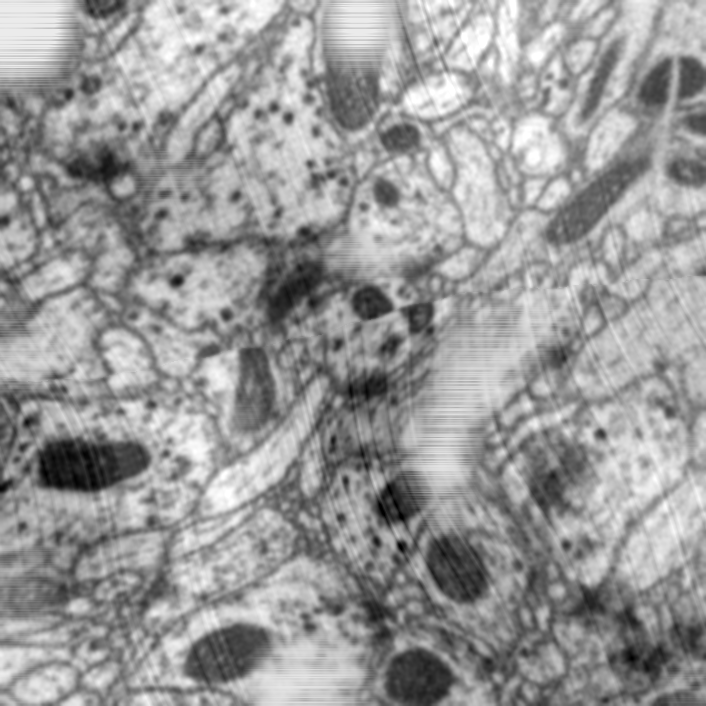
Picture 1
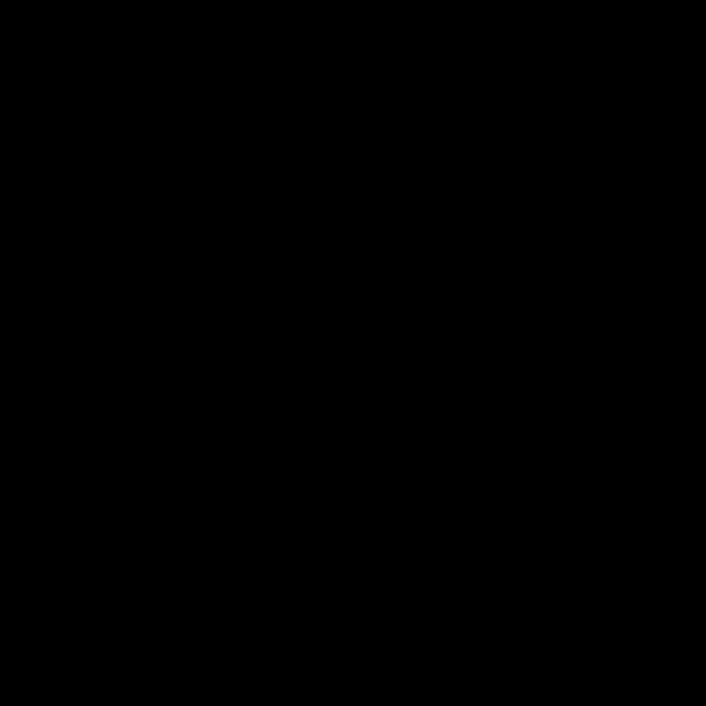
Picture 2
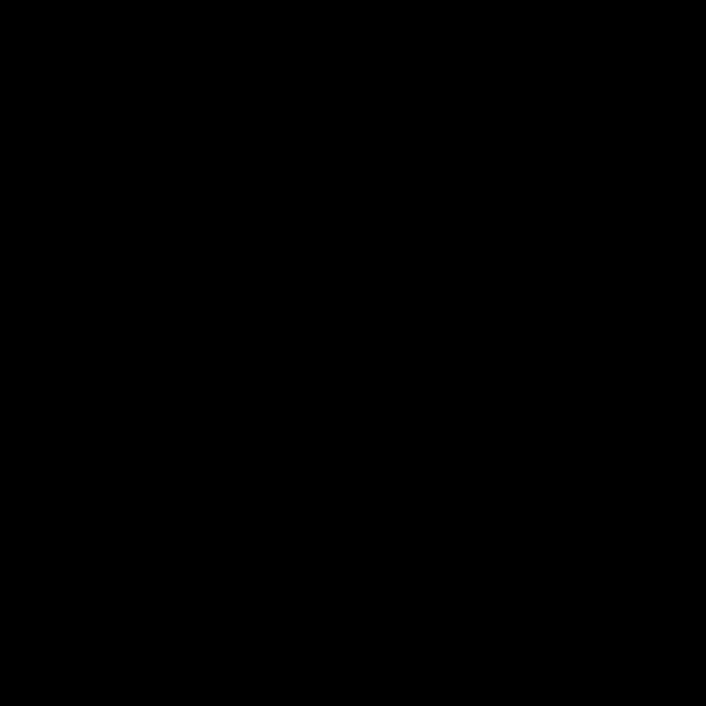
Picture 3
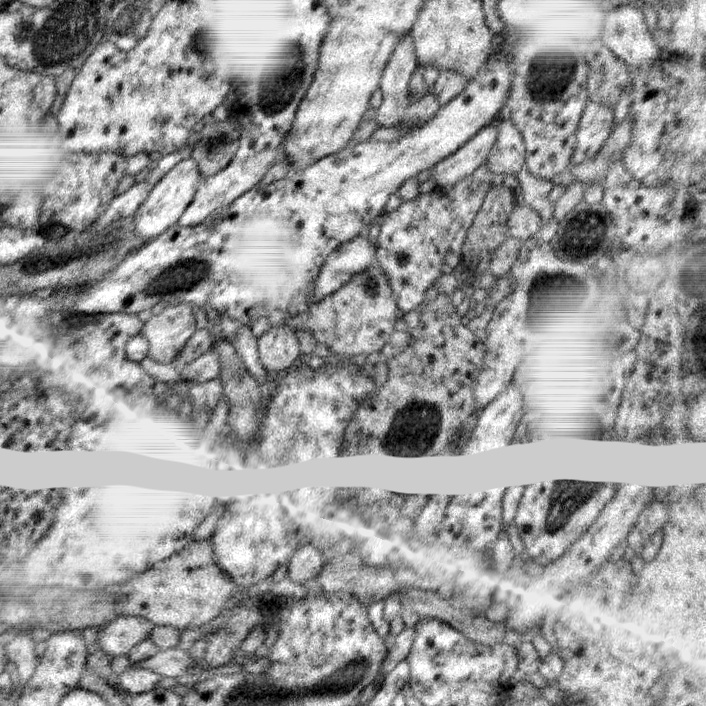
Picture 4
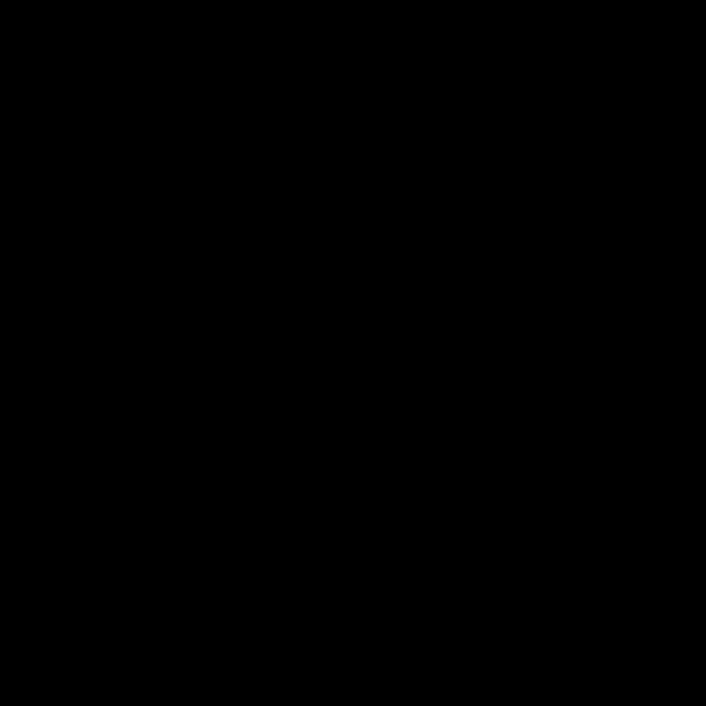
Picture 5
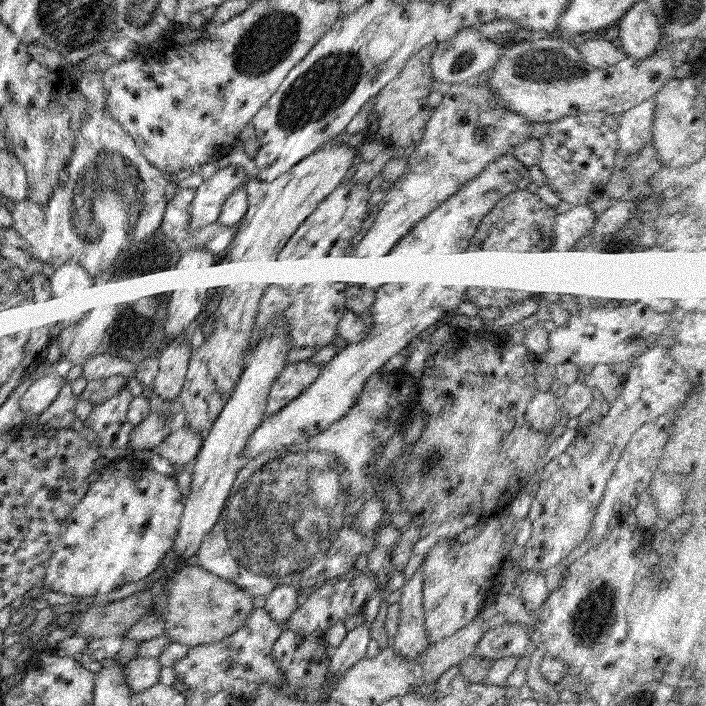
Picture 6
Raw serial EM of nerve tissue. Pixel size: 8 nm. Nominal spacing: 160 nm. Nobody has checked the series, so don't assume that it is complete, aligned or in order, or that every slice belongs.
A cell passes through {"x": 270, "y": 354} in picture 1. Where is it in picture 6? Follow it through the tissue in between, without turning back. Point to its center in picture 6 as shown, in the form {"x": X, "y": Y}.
{"x": 173, "y": 364}

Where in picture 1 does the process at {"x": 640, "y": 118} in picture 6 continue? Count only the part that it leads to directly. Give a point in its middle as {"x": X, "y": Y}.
{"x": 556, "y": 193}

